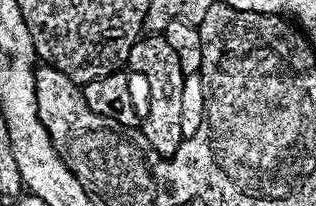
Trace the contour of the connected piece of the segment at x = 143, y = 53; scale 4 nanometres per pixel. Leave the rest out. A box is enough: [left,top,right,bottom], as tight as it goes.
[127,34,186,158]

